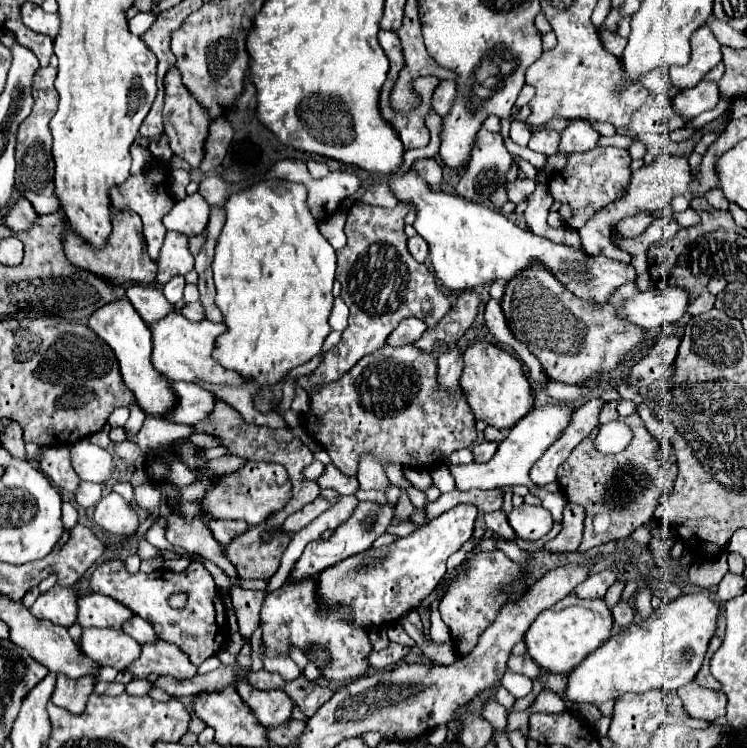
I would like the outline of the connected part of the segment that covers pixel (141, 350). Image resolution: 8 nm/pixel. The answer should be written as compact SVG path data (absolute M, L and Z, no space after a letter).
M118 298L100 306L88 320L88 328L92 328L116 354L122 370L122 378L126 386L134 392L136 402L144 412L158 416L164 414L174 404L174 392L170 390L170 382L150 366L150 328L140 318L140 314L132 308L128 298Z

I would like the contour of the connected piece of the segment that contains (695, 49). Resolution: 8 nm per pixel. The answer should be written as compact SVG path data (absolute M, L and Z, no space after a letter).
M708 24L700 26L690 38L691 58L686 66L672 66L670 80L678 90L696 86L716 64L722 62L722 48Z

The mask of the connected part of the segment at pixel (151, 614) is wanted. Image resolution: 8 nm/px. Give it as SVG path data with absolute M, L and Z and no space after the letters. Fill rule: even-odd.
M104 560L100 566L94 568L90 576L90 590L110 596L130 608L134 614L150 622L154 632L160 640L176 644L190 660L190 664L200 666L206 658L214 656L220 650L220 620L218 614L224 614L226 606L222 602L220 590L214 584L212 574L198 562L192 562L184 572L176 574L166 568L160 568L156 572L144 574L130 574L122 560ZM174 592L186 592L188 604L182 610L170 608L168 596Z

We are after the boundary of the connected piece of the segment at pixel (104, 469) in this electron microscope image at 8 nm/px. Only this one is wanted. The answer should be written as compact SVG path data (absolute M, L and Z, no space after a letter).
M88 438L70 446L70 460L80 480L92 483L106 482L114 472L114 458Z

